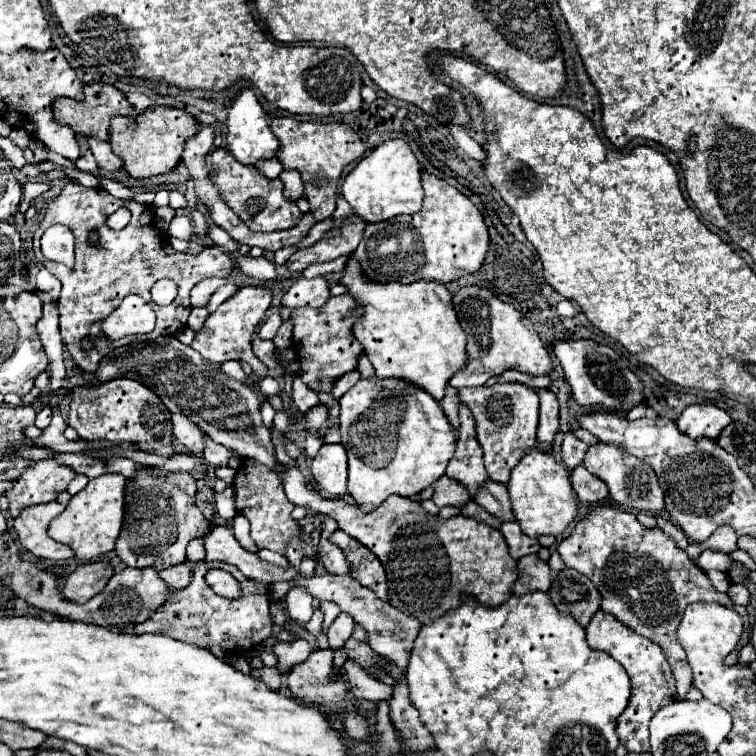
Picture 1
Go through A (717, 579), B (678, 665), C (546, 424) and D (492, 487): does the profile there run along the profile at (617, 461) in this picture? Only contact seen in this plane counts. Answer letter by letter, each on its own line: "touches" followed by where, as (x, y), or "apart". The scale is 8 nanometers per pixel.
A: apart
B: touches (625, 509)
C: apart
D: apart

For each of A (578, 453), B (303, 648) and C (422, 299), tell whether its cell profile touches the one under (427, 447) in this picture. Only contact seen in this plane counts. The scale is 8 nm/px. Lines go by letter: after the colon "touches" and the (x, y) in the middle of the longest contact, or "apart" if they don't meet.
A: apart
B: apart
C: touches (412, 382)

